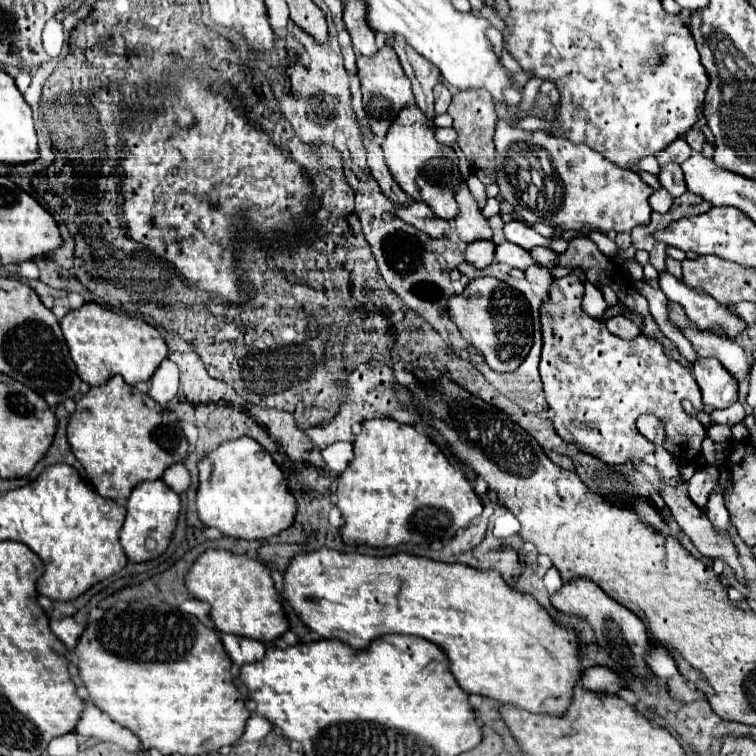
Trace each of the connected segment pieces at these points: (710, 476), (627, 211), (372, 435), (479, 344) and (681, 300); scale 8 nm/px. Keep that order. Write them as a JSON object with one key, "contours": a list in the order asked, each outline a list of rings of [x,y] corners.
{"contours":[[[[704,466],[696,470],[696,474],[686,482],[688,496],[698,508],[706,508],[706,494],[710,494],[710,486],[714,486],[714,470],[706,470]]],[[[543,131],[542,147],[549,152],[552,164],[556,166],[558,178],[562,180],[562,186],[564,186],[562,202],[560,202],[560,208],[556,210],[556,224],[552,224],[552,220],[546,220],[546,222],[550,222],[550,226],[556,226],[560,230],[598,230],[598,232],[614,230],[614,232],[630,232],[634,226],[650,222],[648,196],[650,196],[652,188],[648,184],[644,184],[636,172],[623,169],[606,160],[602,154],[594,152],[586,144],[574,144],[572,140],[568,140],[564,136],[554,136],[546,131]]],[[[374,418],[362,424],[362,432],[354,440],[354,460],[338,478],[336,506],[342,512],[344,526],[340,536],[344,544],[360,546],[368,544],[374,548],[388,548],[406,542],[446,542],[452,540],[460,528],[466,528],[482,512],[482,500],[472,490],[460,468],[454,468],[440,448],[426,436],[418,434],[410,424],[400,424],[390,418]]],[[[476,278],[462,294],[452,296],[448,302],[448,314],[458,324],[460,334],[484,354],[488,366],[494,372],[514,372],[532,348],[532,316],[524,296],[496,278]]],[[[660,272],[660,288],[670,302],[678,302],[686,310],[686,316],[698,324],[700,330],[708,330],[710,326],[726,326],[726,336],[734,338],[746,326],[744,320],[728,312],[726,306],[718,304],[710,298],[710,294],[690,288],[670,272]]]]}

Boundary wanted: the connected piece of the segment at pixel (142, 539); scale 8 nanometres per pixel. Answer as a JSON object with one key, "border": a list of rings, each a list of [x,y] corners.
{"border":[[[162,480],[136,484],[128,496],[126,520],[120,530],[120,544],[126,552],[126,558],[130,562],[146,562],[158,558],[170,542],[178,514],[180,514],[180,498]]]}

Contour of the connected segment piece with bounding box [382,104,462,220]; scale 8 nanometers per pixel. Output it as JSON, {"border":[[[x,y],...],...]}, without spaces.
{"border":[[[416,104],[406,106],[406,110],[398,114],[394,126],[390,126],[390,134],[386,134],[386,140],[382,142],[382,150],[386,154],[390,172],[394,172],[396,182],[408,196],[426,202],[442,220],[454,220],[458,216],[458,204],[454,198],[456,188],[462,184],[462,174],[458,172],[458,156],[452,148],[436,140],[428,126],[426,114]]]}

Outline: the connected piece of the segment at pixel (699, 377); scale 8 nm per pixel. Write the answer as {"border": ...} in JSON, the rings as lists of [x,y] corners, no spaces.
{"border":[[[698,358],[692,364],[694,378],[702,390],[702,402],[712,408],[726,408],[738,400],[738,382],[726,374],[716,358]]]}

